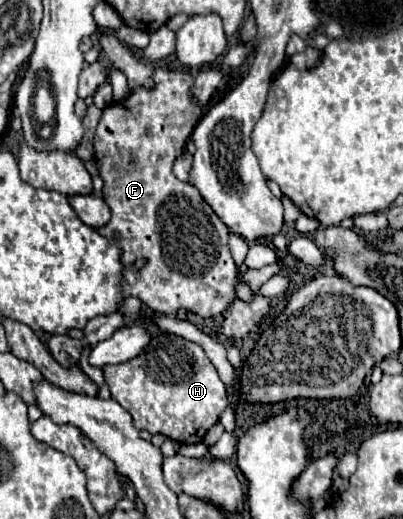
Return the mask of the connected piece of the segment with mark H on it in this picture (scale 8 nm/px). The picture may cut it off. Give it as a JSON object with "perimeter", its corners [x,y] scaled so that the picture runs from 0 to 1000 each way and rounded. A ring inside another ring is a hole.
{"perimeter":[[[390,640],[390,655],[375,659],[375,697],[370,697],[365,678],[350,678],[345,686],[315,694],[305,701],[261,705],[256,721],[261,721],[261,736],[275,751],[275,767],[285,775],[295,775],[330,802],[335,825],[365,829],[375,836],[404,836],[404,840],[439,848],[449,855],[504,852],[509,832],[529,817],[543,813],[548,794],[568,782],[558,740],[548,736],[524,694],[509,686],[504,671],[484,659],[469,659],[449,647],[439,647],[439,644]]]}

